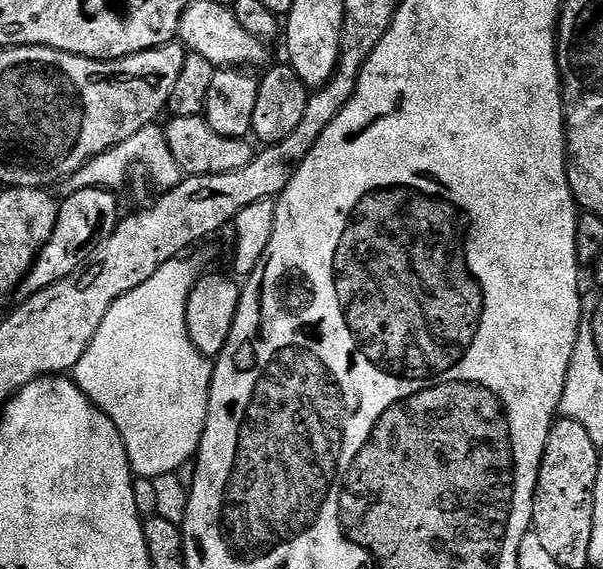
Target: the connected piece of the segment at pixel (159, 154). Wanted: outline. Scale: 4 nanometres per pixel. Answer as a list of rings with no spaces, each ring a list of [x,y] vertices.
[[[149,124],[137,131],[133,136],[130,136],[125,143],[117,144],[113,148],[103,152],[99,156],[95,156],[93,160],[89,160],[81,168],[78,169],[71,177],[67,178],[66,181],[62,182],[57,191],[62,198],[68,197],[71,194],[75,194],[77,191],[87,189],[110,189],[112,191],[119,190],[118,188],[124,183],[128,182],[130,178],[130,171],[135,165],[145,165],[149,171],[147,171],[150,180],[157,186],[161,187],[160,190],[166,191],[169,189],[175,189],[180,184],[183,178],[182,169],[179,168],[176,160],[173,159],[173,153],[169,149],[168,141],[164,137],[163,129],[156,124]]]

